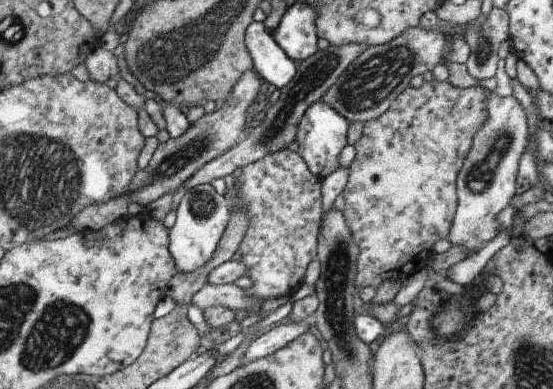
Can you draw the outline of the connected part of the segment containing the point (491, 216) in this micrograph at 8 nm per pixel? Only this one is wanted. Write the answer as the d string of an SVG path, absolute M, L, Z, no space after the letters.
M488 91L487 109L489 119L476 133L456 179L458 204L447 237L451 245L461 245L470 255L485 247L501 227L497 215L510 205L509 201L515 195L519 160L529 136L527 115L514 96L503 98Z

